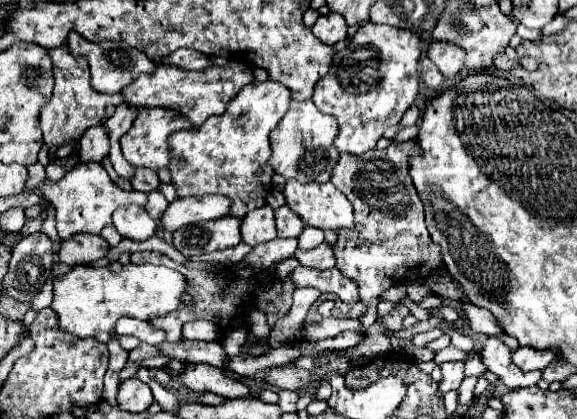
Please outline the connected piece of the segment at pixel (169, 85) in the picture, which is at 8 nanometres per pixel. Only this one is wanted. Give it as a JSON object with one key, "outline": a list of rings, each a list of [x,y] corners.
{"outline":[[[231,62],[229,66],[213,66],[201,72],[187,72],[175,66],[159,64],[153,74],[143,74],[121,92],[123,102],[133,108],[171,108],[191,120],[191,124],[201,126],[207,116],[223,114],[227,102],[245,86],[253,82],[249,66]]]}

